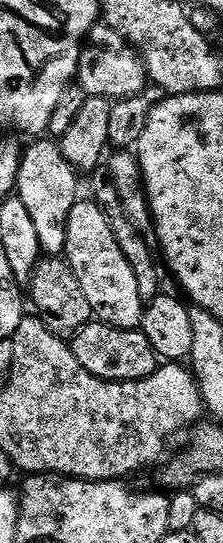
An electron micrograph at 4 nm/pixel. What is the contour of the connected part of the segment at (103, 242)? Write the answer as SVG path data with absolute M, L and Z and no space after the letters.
M80 200L72 208L66 229L64 258L69 262L76 280L80 280L80 288L84 288L84 296L88 296L97 321L121 330L141 327L148 302L145 297L142 299L139 271L134 269L118 243L111 215L106 215L96 203Z

